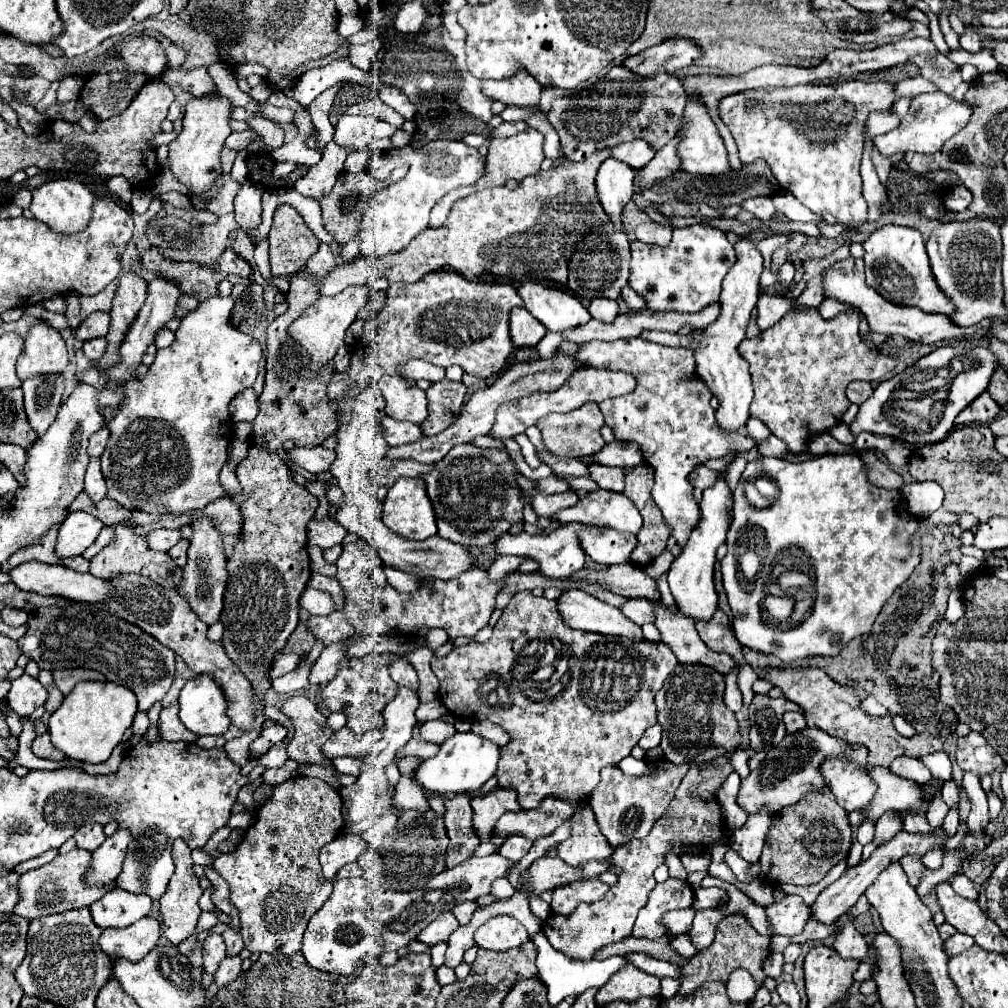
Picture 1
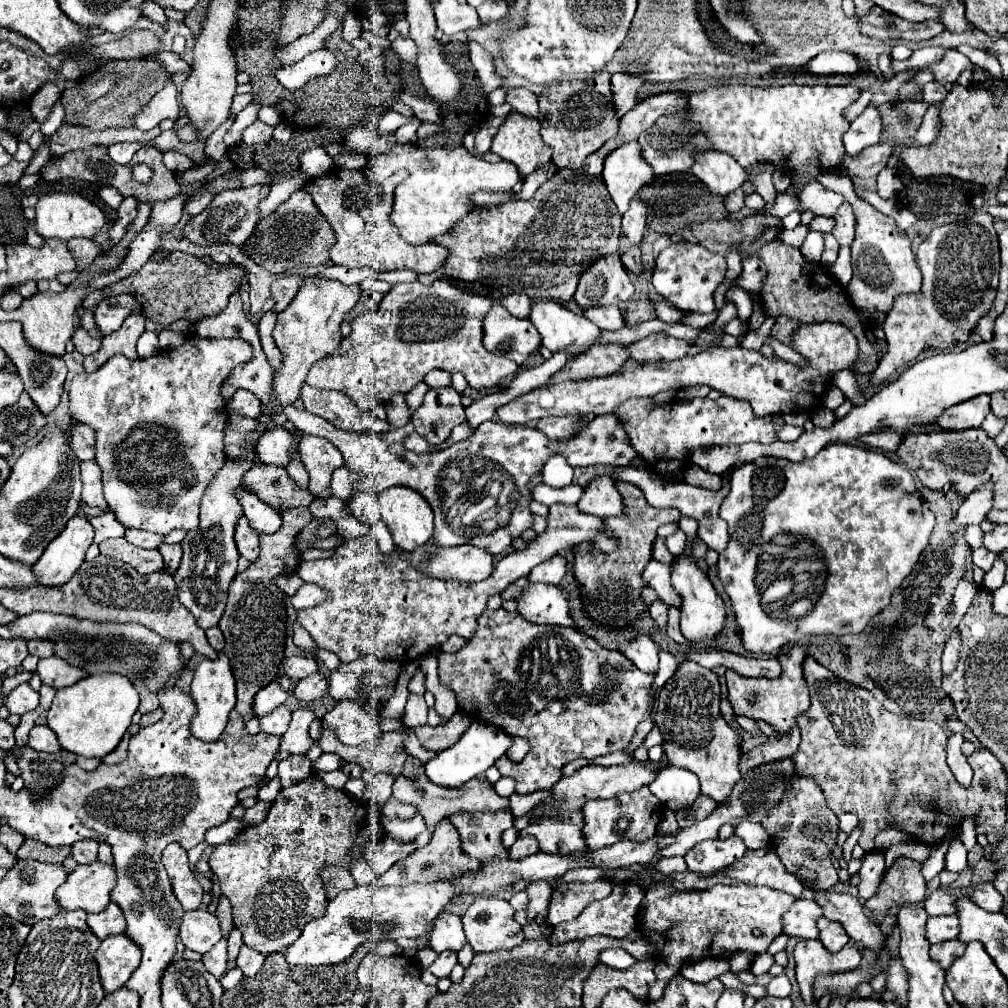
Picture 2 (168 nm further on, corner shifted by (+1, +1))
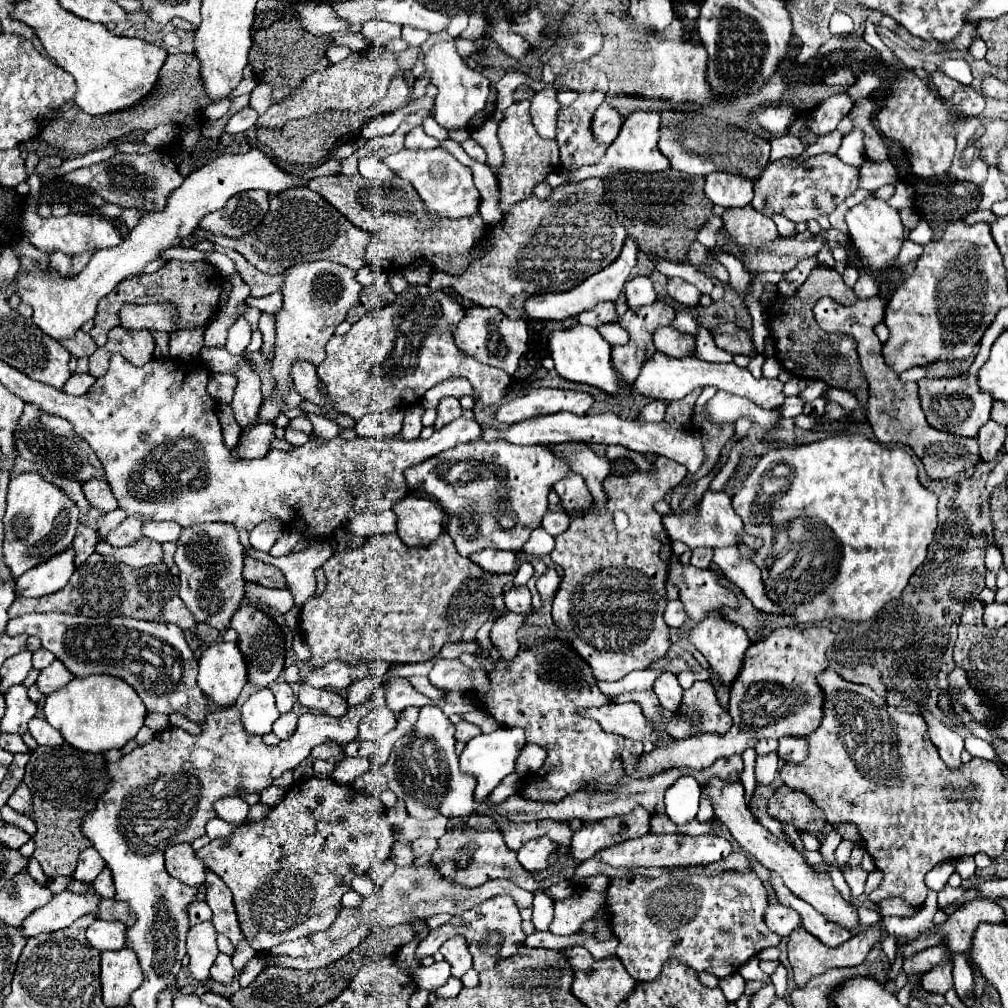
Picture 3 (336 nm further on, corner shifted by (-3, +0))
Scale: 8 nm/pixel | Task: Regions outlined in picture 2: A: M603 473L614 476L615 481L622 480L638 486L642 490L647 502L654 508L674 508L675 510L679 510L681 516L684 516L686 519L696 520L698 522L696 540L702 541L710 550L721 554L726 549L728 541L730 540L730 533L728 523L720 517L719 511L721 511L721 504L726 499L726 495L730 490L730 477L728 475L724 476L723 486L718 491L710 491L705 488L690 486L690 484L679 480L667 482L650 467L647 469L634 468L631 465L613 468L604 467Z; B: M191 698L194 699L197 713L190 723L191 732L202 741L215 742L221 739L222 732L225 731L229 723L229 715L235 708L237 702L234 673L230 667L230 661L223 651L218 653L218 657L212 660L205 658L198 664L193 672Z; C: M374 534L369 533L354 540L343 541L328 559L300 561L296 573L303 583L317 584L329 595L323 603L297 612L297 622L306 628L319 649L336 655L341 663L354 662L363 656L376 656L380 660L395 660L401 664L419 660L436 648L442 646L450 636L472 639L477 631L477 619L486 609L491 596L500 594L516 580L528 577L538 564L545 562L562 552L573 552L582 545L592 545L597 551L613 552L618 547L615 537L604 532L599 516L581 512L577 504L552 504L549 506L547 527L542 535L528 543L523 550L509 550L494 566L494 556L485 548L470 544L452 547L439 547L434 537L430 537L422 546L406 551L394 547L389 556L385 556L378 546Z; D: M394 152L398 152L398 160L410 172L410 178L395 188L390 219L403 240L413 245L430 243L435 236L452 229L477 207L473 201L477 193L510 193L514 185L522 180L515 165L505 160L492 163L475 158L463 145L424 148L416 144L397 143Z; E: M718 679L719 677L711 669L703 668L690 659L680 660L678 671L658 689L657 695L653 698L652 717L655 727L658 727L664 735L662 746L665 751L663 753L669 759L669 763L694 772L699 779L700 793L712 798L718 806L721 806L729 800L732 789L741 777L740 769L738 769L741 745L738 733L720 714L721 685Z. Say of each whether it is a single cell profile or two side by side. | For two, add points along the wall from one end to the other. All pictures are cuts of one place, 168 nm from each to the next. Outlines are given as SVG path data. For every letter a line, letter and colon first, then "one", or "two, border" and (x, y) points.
A: one
B: one
C: two, border (438, 546), (420, 567), (430, 576), (454, 578), (467, 582), (480, 581), (495, 566)
D: one
E: one

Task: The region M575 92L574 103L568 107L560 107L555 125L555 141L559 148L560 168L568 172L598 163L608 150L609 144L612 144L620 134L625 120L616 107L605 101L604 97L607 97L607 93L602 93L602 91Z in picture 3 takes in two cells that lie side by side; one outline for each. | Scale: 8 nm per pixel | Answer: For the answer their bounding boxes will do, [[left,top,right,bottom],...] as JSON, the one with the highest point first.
[[555,91,609,172],[591,100,625,144]]

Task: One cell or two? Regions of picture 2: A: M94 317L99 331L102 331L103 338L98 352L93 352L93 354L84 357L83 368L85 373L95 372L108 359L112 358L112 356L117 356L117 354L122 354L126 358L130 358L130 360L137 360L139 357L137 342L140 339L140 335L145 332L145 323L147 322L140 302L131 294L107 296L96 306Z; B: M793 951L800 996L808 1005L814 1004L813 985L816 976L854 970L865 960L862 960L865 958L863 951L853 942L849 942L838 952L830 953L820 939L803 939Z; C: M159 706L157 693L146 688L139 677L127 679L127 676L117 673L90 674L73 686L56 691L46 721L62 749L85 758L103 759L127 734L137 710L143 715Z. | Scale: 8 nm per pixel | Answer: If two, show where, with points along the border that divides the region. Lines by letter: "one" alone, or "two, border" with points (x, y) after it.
A: two, border (142, 313), (138, 311), (132, 312), (119, 327), (103, 336)
B: one
C: two, border (131, 679), (130, 681), (138, 695), (138, 709)

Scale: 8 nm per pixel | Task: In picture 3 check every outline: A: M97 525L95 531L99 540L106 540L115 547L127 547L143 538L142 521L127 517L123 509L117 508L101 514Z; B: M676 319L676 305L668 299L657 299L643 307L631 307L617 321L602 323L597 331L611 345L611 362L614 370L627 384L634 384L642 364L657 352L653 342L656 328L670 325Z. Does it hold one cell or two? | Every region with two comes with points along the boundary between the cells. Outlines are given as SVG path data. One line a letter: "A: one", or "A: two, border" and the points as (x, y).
A: two, border (127, 517), (115, 528), (105, 539)
B: two, border (616, 321), (619, 321), (624, 326), (629, 338), (623, 344), (613, 344), (611, 346)

